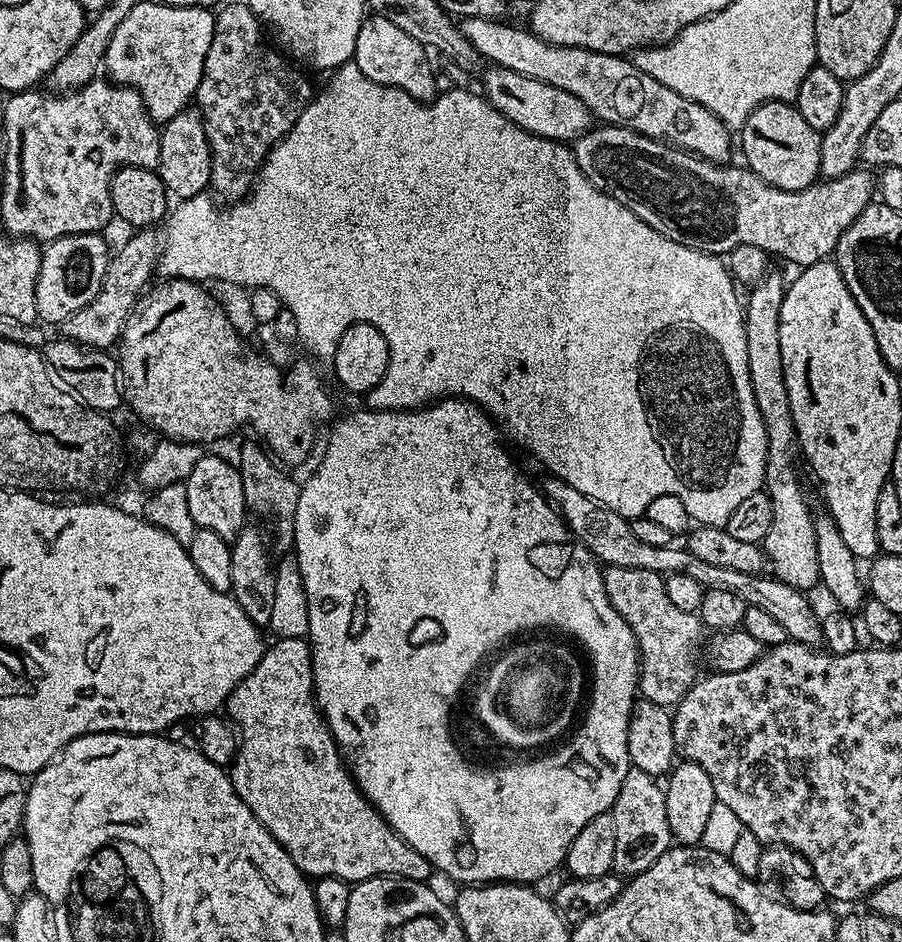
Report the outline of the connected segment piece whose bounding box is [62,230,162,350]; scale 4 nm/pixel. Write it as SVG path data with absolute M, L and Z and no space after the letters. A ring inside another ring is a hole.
M136 230L132 237L111 253L108 261L108 273L104 275L104 286L100 293L90 301L82 310L70 314L62 325L63 339L70 340L74 344L80 344L83 348L111 349L111 344L121 339L124 335L124 327L128 321L128 315L135 308L137 300L149 287L152 272L157 271L162 240L155 236L152 230Z

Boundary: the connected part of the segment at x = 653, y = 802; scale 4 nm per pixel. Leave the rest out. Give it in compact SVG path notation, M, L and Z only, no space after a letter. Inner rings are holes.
M629 767L611 814L615 835L612 867L621 877L631 878L639 872L645 872L654 861L662 858L667 848L673 847L670 822L666 822L664 788L657 777Z

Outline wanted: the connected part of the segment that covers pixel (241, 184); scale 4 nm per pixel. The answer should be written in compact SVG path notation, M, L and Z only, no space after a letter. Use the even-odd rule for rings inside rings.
M247 3L228 4L221 12L215 13L215 18L214 38L210 38L210 50L206 50L206 66L198 82L194 104L204 120L206 138L210 146L211 191L217 197L225 196L228 202L235 202L245 199L252 191L256 173L260 171L265 158L268 157L272 147L291 130L294 122L298 122L302 110L313 99L314 88L308 85L307 78L299 72L301 69L289 63L269 43L260 19L250 11Z

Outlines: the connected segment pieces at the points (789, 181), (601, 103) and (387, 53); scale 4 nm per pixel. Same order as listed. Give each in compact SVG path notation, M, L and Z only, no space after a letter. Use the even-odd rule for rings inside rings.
M771 100L738 129L738 148L744 151L743 163L758 178L762 178L772 188L797 192L817 183L820 176L820 142L822 136L810 126L795 103L786 100Z
M466 16L459 21L459 26L477 57L484 59L485 56L489 65L518 70L518 74L526 74L526 78L538 78L550 86L558 86L558 90L566 90L566 94L574 94L597 121L632 128L646 138L681 148L683 152L693 152L715 164L726 164L733 159L734 136L718 114L706 110L706 106L698 106L698 102L690 102L690 98L682 98L682 94L670 90L670 86L662 86L662 82L638 70L631 59L574 46L558 46L536 36L527 27L515 28L504 23L503 19Z
M375 14L365 15L358 30L354 62L358 70L362 70L362 74L370 78L370 82L397 88L421 102L431 102L438 95L438 87L436 88L436 72L432 69L428 56L430 57L429 49L410 38L406 30L398 30L394 22Z

